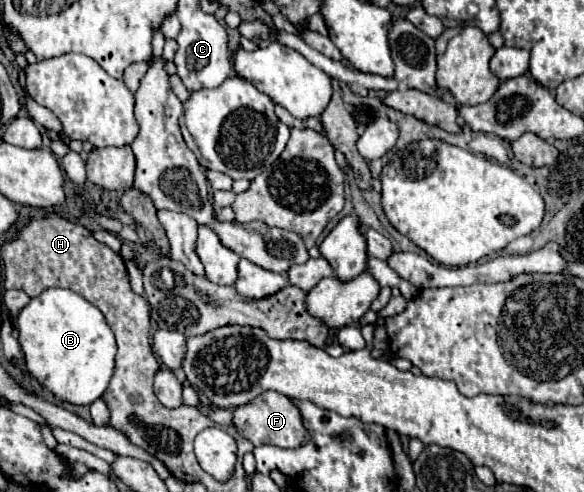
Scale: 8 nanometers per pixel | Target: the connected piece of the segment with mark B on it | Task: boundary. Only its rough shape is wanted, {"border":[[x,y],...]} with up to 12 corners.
{"border":[[49,288],[21,310],[29,374],[59,400],[103,396],[117,344],[99,308]]}

